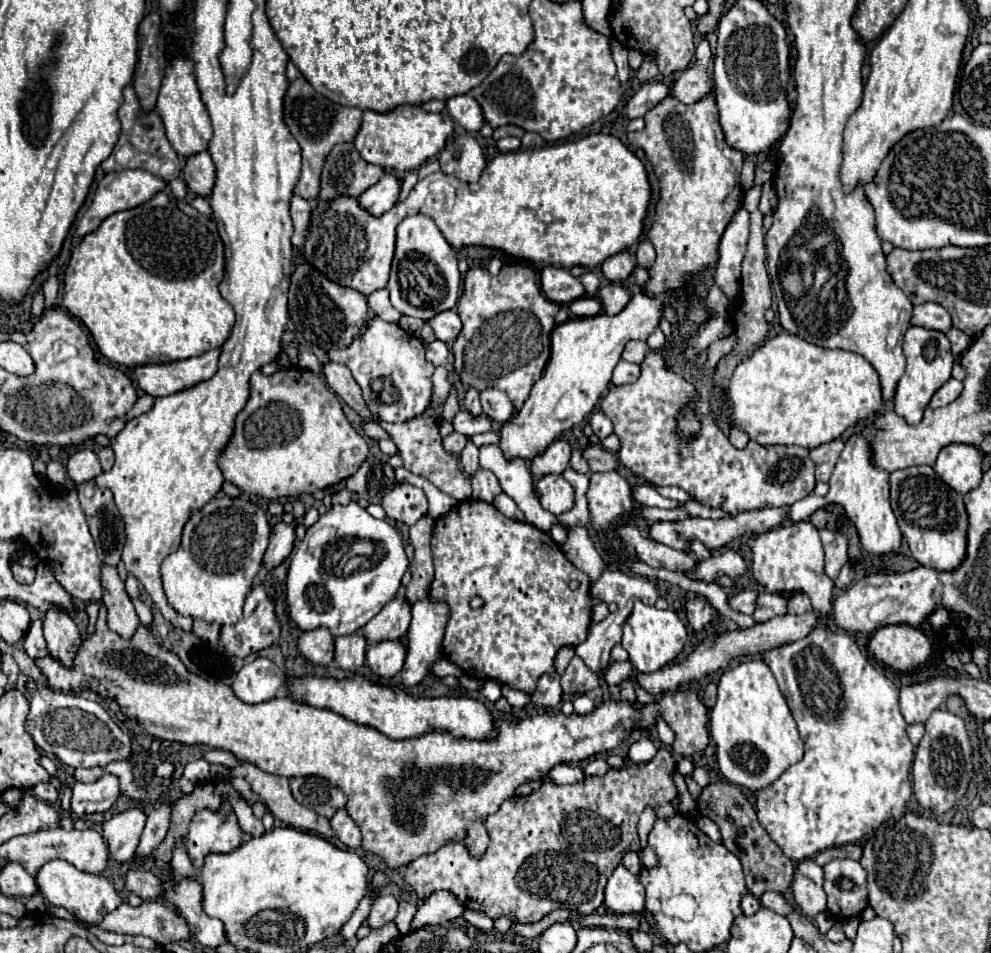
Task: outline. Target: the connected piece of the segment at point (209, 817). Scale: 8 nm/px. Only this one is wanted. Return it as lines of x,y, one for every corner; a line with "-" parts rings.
202,808
194,814
188,836
186,852
194,868
202,868
204,856
210,852
232,852
242,844
242,830
232,810
212,812

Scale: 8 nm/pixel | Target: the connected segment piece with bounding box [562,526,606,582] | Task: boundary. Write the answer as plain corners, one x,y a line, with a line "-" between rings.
570,526
568,540
562,544
562,552
568,556
568,560
576,568
586,572
592,582
596,582
600,578
602,570
606,568
600,552
598,552
598,546
594,544
594,540
590,538
590,534
584,526

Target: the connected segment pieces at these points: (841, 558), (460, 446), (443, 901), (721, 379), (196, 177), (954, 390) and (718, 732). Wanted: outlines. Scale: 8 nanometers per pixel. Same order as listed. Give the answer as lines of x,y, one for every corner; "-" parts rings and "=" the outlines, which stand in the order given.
826,528
820,530
820,538
822,538
824,554
826,554
824,570
832,580
836,580
842,566
848,562
848,538
844,534
838,534
=
452,432
450,436
444,438
444,448
450,452
450,454
460,454
464,450
464,444
468,442
468,436
460,436
458,432
=
434,892
422,906
418,906
418,912
412,920
412,930
450,922
454,918
460,918
464,910
464,904
460,904
452,892
=
752,186
750,190
744,192
744,208
750,214
750,242
748,242
746,258
742,262
742,280
740,280
742,300
740,300
738,308
730,312
730,318
734,322
734,330
736,330
736,336
738,336
738,344
726,358
720,360
720,364
716,368
714,384
720,386
720,388
728,386
728,380
730,380
736,364
744,356
752,354
758,348
758,342
762,342
768,334
768,324
764,320
764,312
772,304
772,294
770,294
770,278
768,278
768,272
766,272
766,246
764,246
764,230
762,230
762,212
758,210
760,194
762,194
762,186
=
208,152
190,156
186,160
184,182
196,196
208,198
212,194
212,184
216,184
216,168
=
950,378
950,380
948,380
948,382
946,382
946,384
932,396
930,406
932,406
932,408
946,406
946,404
950,404
952,400
956,400
956,398
960,396
960,392
962,392
962,382
=
764,662
738,664
722,674
718,682
718,702
710,710
710,736
716,742
720,772
738,786
756,792
772,786
792,764
804,756
804,742
786,706
782,692

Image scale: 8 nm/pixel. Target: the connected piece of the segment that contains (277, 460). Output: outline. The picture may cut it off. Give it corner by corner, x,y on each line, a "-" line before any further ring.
294,366
290,370
282,370
272,376
264,376
262,372
252,374
250,398
242,408
242,412
236,416
234,434
222,448
218,466
224,474
224,480
232,482
242,492
268,500
278,500
278,498
294,498
300,494
312,494
316,490
324,490
332,484
338,484
340,480
352,476
366,458
368,458
366,440
350,426
350,422
342,412
342,404
338,402
336,394
330,392
326,380
320,374
316,376
308,370

